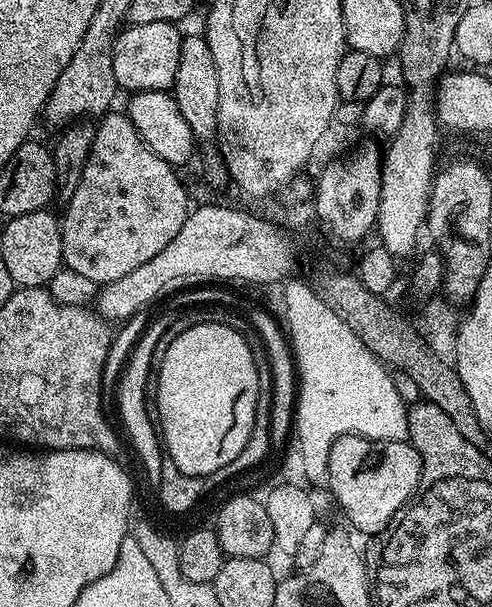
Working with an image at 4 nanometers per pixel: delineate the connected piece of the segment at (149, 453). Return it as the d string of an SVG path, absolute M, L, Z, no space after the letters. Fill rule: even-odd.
M171 315L162 316L156 319L139 338L130 354L130 358L127 360L120 374L118 388L116 390L122 420L129 434L132 436L132 444L141 462L144 464L146 474L151 482L150 486L154 488L157 488L161 482L164 450L161 437L158 435L157 425L153 419L152 421L150 420L146 408L146 390L148 388L149 391L150 388L154 359L158 352L156 349L158 340L160 340L162 333L166 332L166 328L170 326L172 319L173 317ZM151 368L152 371L150 372Z

